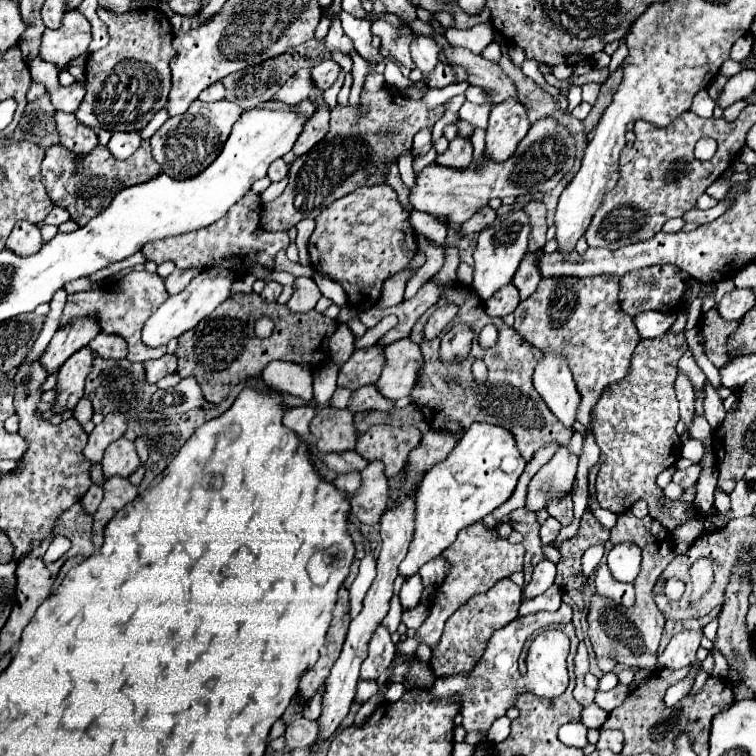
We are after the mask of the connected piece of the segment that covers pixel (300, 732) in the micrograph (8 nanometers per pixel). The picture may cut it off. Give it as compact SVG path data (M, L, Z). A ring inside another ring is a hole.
M301 717L301 719L287 725L287 731L285 731L287 747L285 749L307 747L307 745L315 743L317 737L319 737L319 721L311 721L311 719Z

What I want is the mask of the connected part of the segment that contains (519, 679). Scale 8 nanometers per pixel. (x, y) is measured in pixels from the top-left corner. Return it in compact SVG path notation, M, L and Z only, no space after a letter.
M561 603L561 607L557 611L553 611L553 613L539 611L539 613L527 615L527 617L513 619L509 625L497 629L491 635L489 643L485 647L485 653L473 665L471 673L459 673L459 675L451 675L451 677L445 677L445 679L439 677L433 683L433 687L429 689L429 693L433 697L453 697L453 695L457 695L461 699L461 715L463 715L463 723L461 725L467 731L487 733L491 723L497 717L505 715L505 711L509 707L513 707L515 695L527 691L525 679L523 679L523 675L519 673L519 667L517 667L517 659L521 655L523 643L531 637L531 631L535 631L539 627L545 627L549 623L569 623L571 619L573 619L573 609L567 603Z

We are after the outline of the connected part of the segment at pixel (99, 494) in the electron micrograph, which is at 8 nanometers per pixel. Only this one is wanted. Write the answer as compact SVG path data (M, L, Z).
M93 483L93 485L89 487L89 491L85 493L85 497L81 499L81 503L83 503L83 507L87 509L87 513L95 513L97 507L99 507L99 503L101 503L101 499L103 499L103 487Z

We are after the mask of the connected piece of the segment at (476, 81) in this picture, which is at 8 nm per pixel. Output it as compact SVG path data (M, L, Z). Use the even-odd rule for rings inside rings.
M453 45L445 47L443 55L451 65L463 67L467 71L471 85L479 85L479 87L487 89L495 103L499 103L507 97L517 97L517 89L515 89L513 81L501 71L501 67L497 63L487 61L469 49L453 47Z

